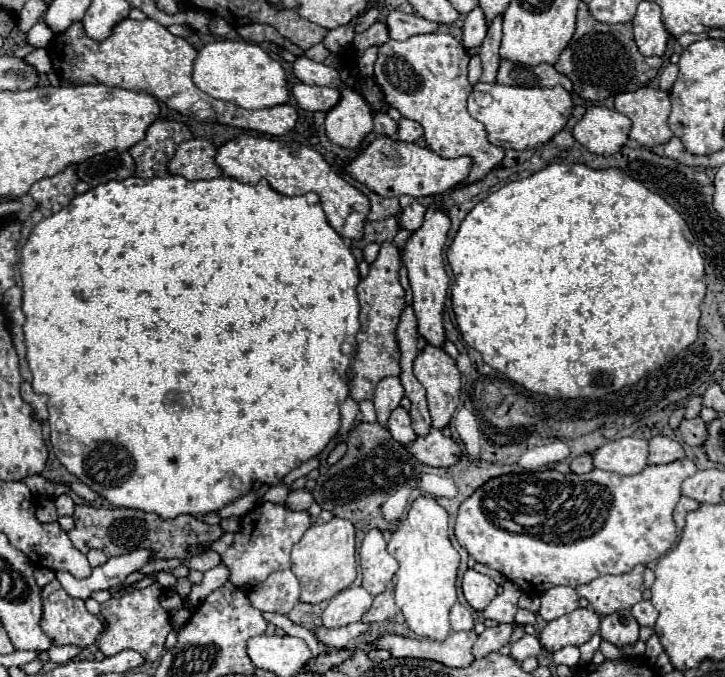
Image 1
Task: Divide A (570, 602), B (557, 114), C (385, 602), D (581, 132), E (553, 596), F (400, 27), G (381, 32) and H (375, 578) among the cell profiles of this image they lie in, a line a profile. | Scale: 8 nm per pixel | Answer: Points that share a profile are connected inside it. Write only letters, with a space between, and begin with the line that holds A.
A E
B
C
D
F
G
H

